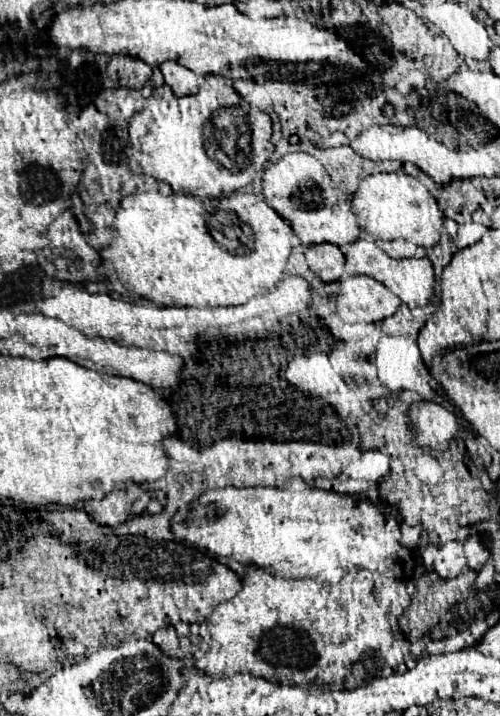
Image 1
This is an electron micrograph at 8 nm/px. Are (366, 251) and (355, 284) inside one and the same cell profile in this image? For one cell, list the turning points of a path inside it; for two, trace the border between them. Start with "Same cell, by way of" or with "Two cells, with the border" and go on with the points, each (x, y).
Two cells, with the border (351, 275), (366, 275), (375, 279), (375, 281), (380, 281), (381, 285), (384, 285), (391, 293), (394, 293), (400, 301)

